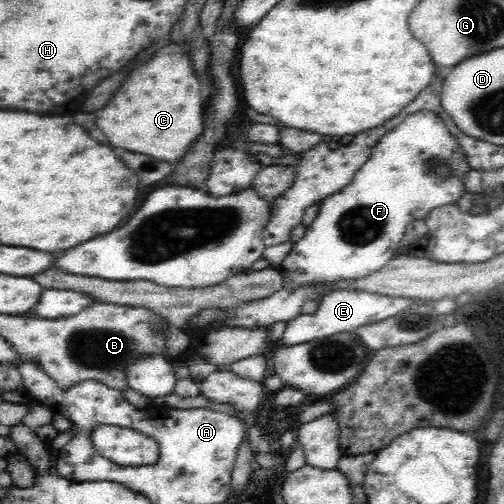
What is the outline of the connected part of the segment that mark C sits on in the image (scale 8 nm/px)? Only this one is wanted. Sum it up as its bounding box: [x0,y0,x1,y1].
[96,42,204,162]

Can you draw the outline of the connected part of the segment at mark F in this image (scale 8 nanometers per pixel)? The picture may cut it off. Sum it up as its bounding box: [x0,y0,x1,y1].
[222,110,472,328]

